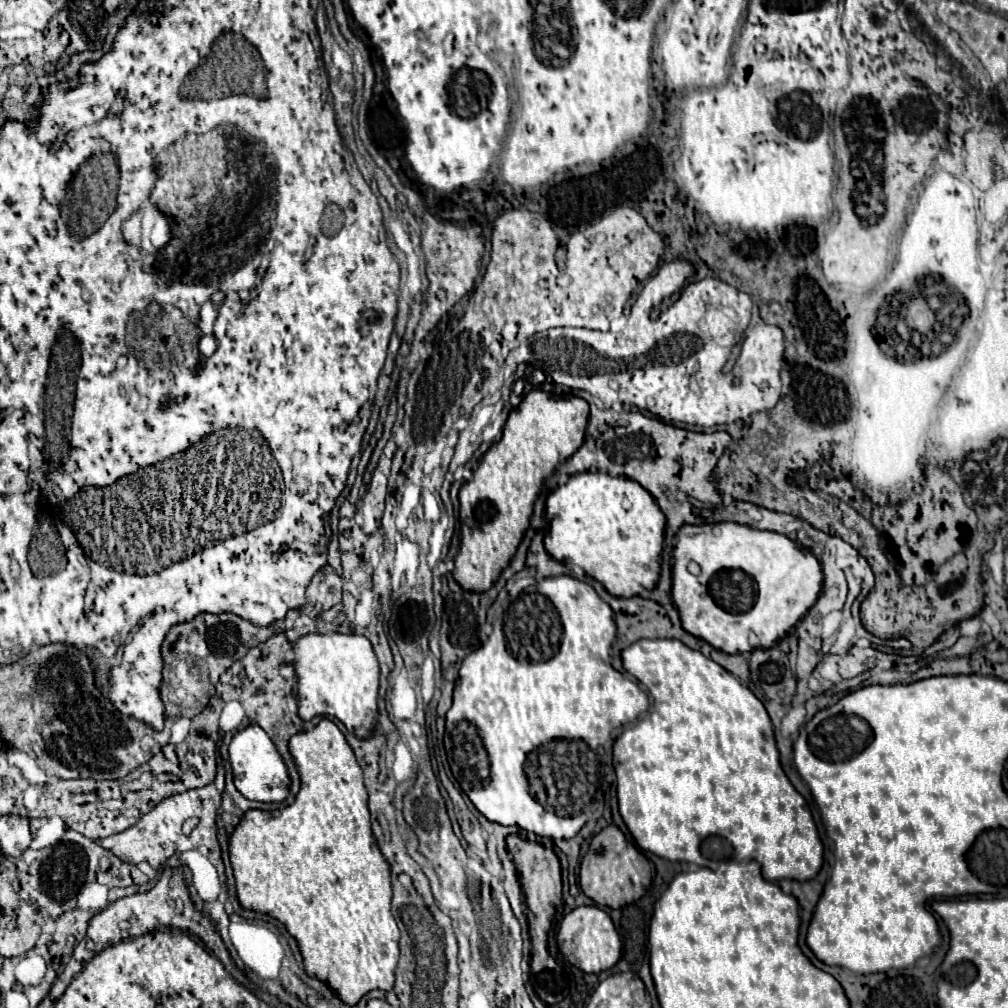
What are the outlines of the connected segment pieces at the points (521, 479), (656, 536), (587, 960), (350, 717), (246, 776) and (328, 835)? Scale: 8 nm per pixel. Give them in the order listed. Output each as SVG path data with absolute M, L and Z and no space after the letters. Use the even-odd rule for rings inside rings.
M544 390L528 392L520 406L514 408L504 426L504 434L498 442L490 446L484 454L480 466L476 468L472 480L460 488L460 532L462 544L454 560L454 578L456 582L470 592L486 592L498 580L500 572L510 564L526 528L530 526L530 516L534 502L542 488L546 476L550 476L560 462L570 458L584 442L588 422L588 402L576 396L570 398L550 398Z
M606 472L576 474L548 496L546 514L552 520L544 544L556 560L580 566L612 596L638 596L642 590L654 590L660 578L666 516L638 482L612 478Z
M580 906L574 908L560 924L560 932L558 932L558 946L562 956L578 966L584 972L590 974L598 974L602 970L612 968L618 960L620 960L620 952L622 952L622 942L620 936L612 924L612 918L596 908L596 906Z
M308 634L302 636L294 646L292 666L296 670L296 692L300 698L300 718L312 720L314 716L336 716L348 732L356 738L370 738L374 728L378 726L378 680L380 666L378 658L372 650L372 644L366 636L356 634Z
M250 724L248 728L234 734L230 742L230 764L234 770L234 786L246 796L248 800L256 802L282 802L290 792L290 774L280 756L276 744L270 736L258 726Z
M324 718L316 728L290 738L302 784L296 802L282 810L250 810L230 840L230 862L238 900L244 908L266 912L280 920L298 940L306 972L328 982L340 1000L354 1006L370 990L392 990L400 956L400 930L390 912L390 864L382 856L370 826L368 792L352 748L340 728Z

